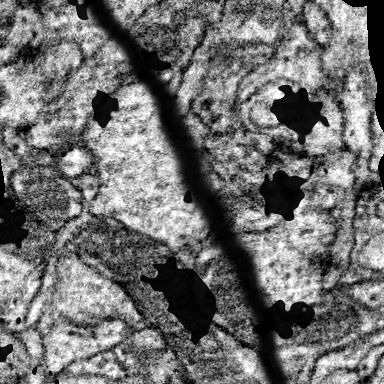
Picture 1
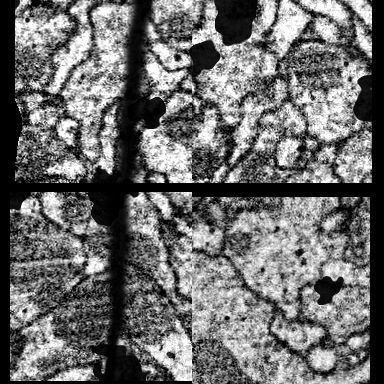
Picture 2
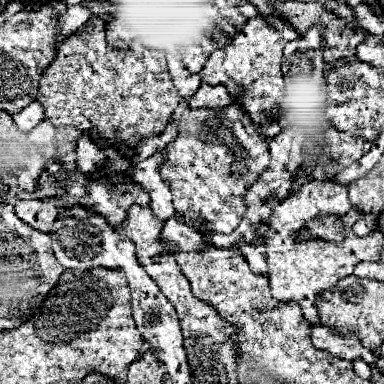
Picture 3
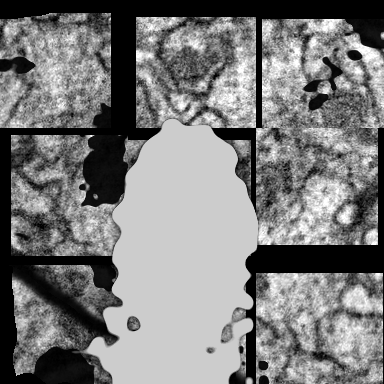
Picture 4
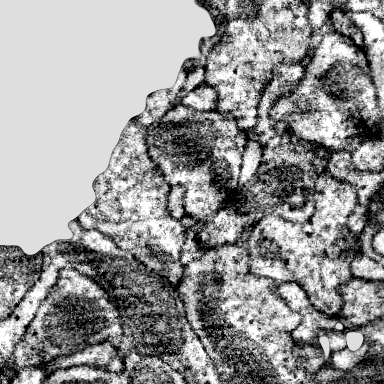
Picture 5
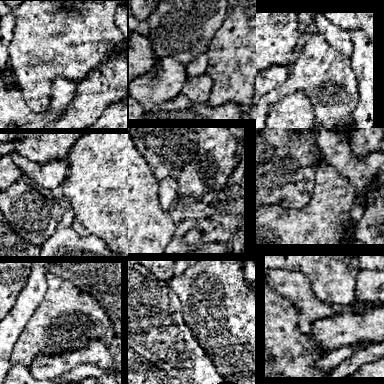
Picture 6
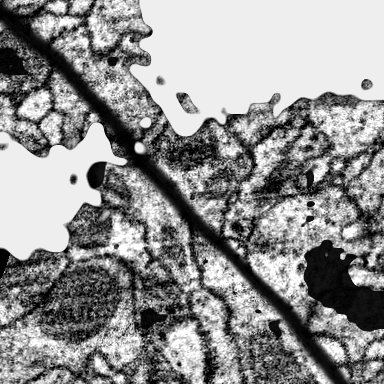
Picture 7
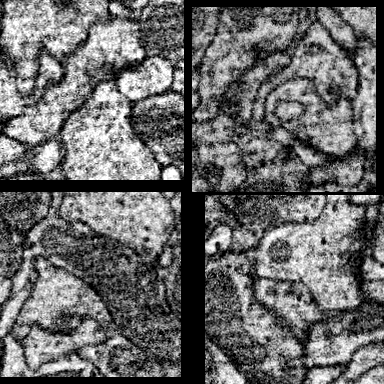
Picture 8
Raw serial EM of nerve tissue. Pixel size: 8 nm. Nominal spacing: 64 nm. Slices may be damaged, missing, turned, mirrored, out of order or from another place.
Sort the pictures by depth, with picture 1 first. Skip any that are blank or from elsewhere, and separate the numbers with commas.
1, 8, 6, 5, 4, 2, 7, 3

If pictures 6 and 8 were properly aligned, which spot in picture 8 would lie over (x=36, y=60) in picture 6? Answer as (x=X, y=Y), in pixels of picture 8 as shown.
(x=29, y=47)

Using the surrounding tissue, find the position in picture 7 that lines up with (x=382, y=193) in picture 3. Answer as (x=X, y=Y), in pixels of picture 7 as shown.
(x=375, y=200)

